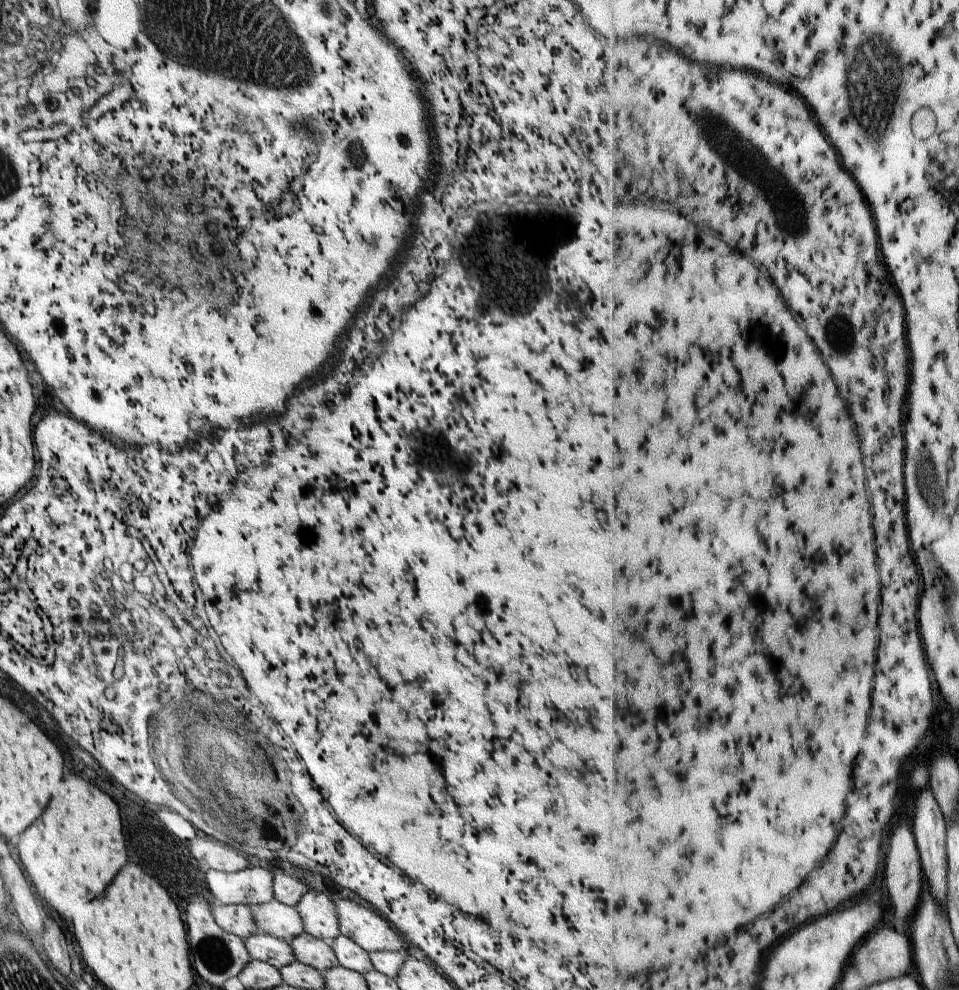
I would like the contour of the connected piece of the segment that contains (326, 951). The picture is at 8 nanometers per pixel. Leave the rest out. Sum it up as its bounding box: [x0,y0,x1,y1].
[288,932,340,972]

